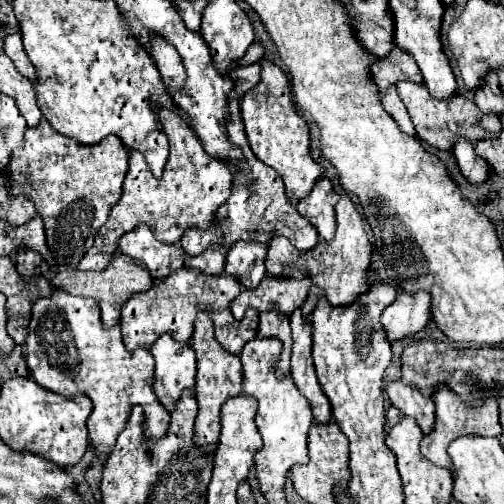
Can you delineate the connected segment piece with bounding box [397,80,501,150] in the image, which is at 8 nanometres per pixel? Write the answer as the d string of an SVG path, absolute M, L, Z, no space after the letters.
M401 80L397 82L397 94L403 100L403 104L409 110L409 116L415 124L415 132L421 140L425 140L427 144L441 148L441 150L451 150L453 144L459 138L467 138L471 142L481 140L483 136L497 136L497 132L501 132L501 124L499 118L493 114L485 114L477 108L477 104L473 104L473 100L469 100L465 94L453 94L445 100L439 98L431 98L429 90L419 84L419 82L411 82L411 80Z

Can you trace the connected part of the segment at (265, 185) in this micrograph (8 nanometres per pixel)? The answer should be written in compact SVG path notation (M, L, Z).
M251 64L251 66L237 68L229 74L231 80L233 80L233 90L227 96L227 108L229 108L229 122L225 124L227 136L233 144L237 144L241 148L243 162L247 164L249 172L245 172L241 166L237 166L237 170L233 174L231 196L225 204L219 206L213 222L207 228L187 228L183 232L181 248L189 256L201 254L209 244L221 244L221 246L229 248L237 240L257 240L257 242L269 244L269 240L273 236L287 236L297 250L311 250L319 240L313 224L309 224L297 212L297 208L293 204L289 204L289 198L285 196L285 188L281 184L281 176L277 176L277 172L273 172L273 168L269 168L267 164L261 164L261 160L257 160L251 146L247 144L243 120L241 120L241 114L239 114L239 98L241 98L241 92L245 92L245 90L249 90L249 88L258 84L259 72L261 70L255 64Z

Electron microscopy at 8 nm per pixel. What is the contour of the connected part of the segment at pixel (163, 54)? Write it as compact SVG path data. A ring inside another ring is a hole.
M153 34L151 42L149 42L149 52L151 52L153 62L159 68L165 88L167 90L183 88L185 80L187 80L187 72L181 64L181 56L177 56L177 50L173 48L173 44L169 44L163 36Z

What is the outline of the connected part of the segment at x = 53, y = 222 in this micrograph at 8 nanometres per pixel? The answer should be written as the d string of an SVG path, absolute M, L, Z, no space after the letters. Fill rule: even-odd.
M41 118L37 126L27 126L23 142L25 142L23 148L15 150L15 154L11 156L11 164L9 164L11 194L25 194L35 204L37 212L41 214L45 222L47 246L53 258L59 264L79 264L83 254L93 246L93 238L97 230L107 222L109 210L121 198L121 186L123 186L125 172L127 172L129 152L123 146L123 142L113 134L93 146L79 144L77 140L65 138L59 132L55 132L45 118Z

